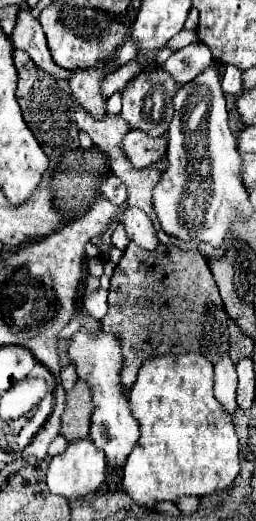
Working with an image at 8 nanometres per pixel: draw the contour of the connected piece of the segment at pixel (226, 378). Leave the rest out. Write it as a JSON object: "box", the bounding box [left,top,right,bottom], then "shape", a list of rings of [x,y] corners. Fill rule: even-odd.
{"box":[214,355,236,413],"shape":[[[222,355],[222,359],[214,365],[214,393],[216,399],[234,413],[236,409],[236,365],[230,355]]]}

